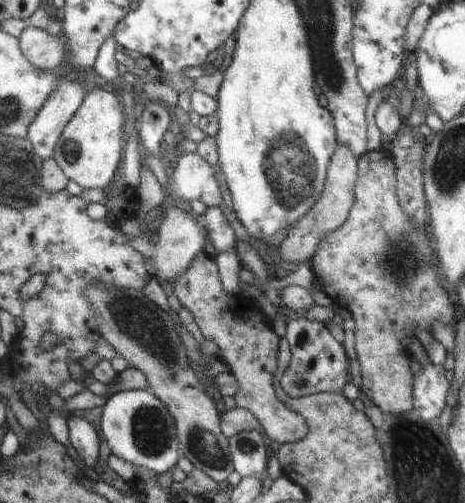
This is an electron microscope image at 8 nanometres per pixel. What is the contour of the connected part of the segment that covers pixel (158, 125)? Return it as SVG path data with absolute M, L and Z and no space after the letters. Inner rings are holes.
M150 102L142 111L135 134L139 135L147 152L158 155L164 133L170 127L170 113L160 102Z

